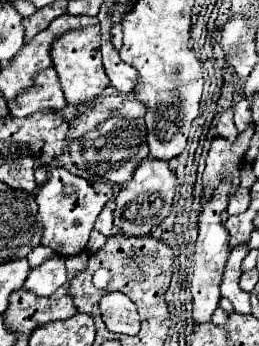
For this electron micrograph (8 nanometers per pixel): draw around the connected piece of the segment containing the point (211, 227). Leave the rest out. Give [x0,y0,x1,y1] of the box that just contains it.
[192,178,232,322]

